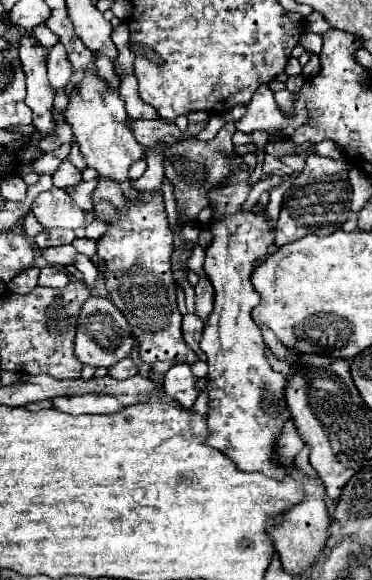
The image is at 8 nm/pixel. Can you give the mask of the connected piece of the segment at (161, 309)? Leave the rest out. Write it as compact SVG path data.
M149 192L141 194L143 202L127 202L129 212L97 240L97 254L107 262L105 286L113 304L129 320L131 332L139 340L143 362L153 364L157 360L169 360L193 364L197 362L197 354L183 342L181 312L175 302L175 280L171 274L173 234L167 224L163 198Z

